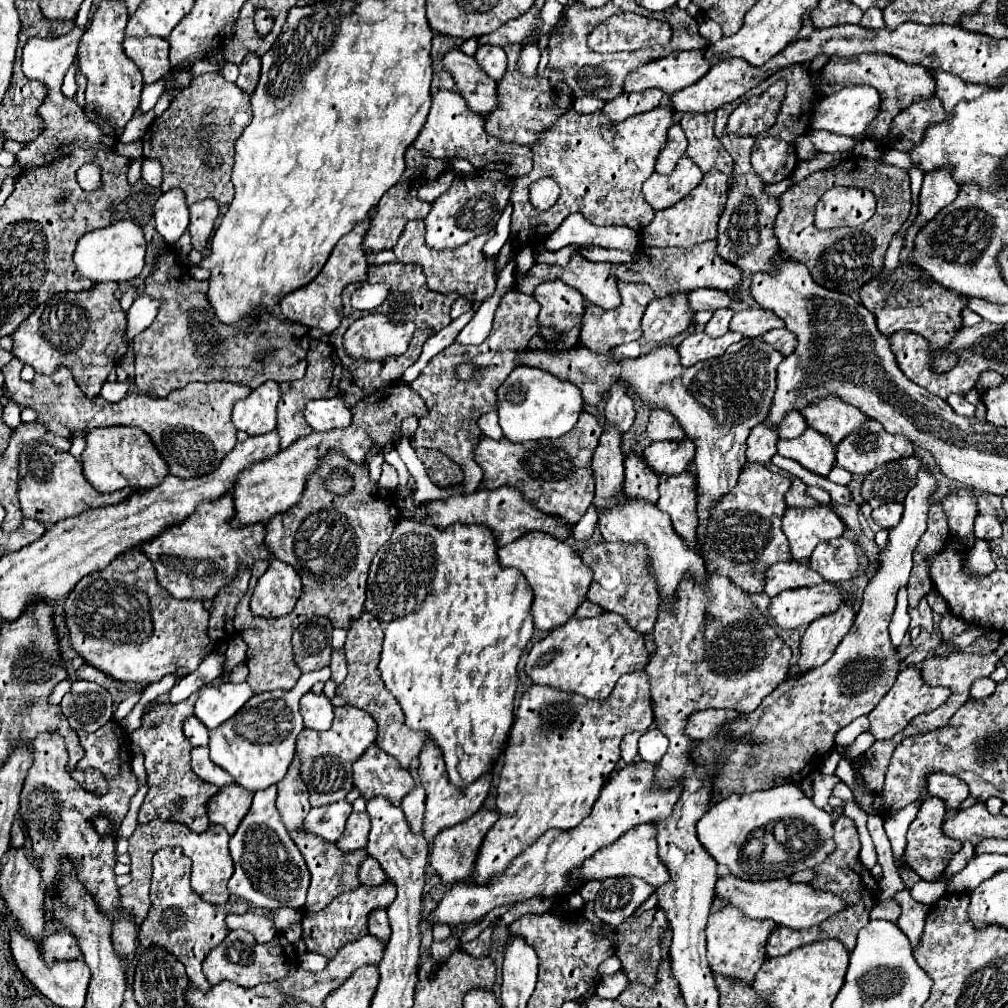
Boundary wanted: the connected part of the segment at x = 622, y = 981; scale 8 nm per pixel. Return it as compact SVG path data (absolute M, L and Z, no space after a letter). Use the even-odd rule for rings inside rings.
M622 971L602 977L596 985L595 994L603 999L616 999L627 987L628 981Z

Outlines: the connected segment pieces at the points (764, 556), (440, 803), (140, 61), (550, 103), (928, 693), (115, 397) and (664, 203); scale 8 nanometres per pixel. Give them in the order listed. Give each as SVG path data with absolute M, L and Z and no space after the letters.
M746 465L732 493L728 493L714 509L708 525L704 555L710 569L732 579L746 593L764 591L766 571L780 561L792 561L786 535L782 533L782 515L786 511L784 493L790 479L768 471L764 465Z
M426 741L426 745L424 745L424 749L420 751L418 759L420 759L420 767L418 767L420 783L422 783L424 791L426 791L424 837L426 837L428 841L432 841L434 835L438 835L442 829L466 821L470 815L474 815L474 813L482 807L482 803L484 803L486 795L488 795L488 789L490 789L492 773L488 771L488 773L484 773L484 775L480 777L480 781L468 785L466 789L458 789L458 787L454 787L454 785L448 781L446 765L444 765L444 761L442 761L442 751L434 745L434 741Z
M126 37L124 53L138 65L144 83L156 83L170 71L168 41L162 37Z
M506 45L504 51L508 55L508 71L504 79L498 83L498 101L500 109L492 115L486 115L486 131L490 135L500 137L502 141L512 141L520 145L534 145L538 143L544 129L550 129L558 117L572 109L574 95L570 87L564 85L564 77L558 71L548 71L544 77L534 75L526 77L518 71L518 57L522 45Z
M908 665L904 667L898 677L896 677L896 683L894 687L888 691L888 695L876 705L876 709L868 715L870 719L870 733L876 737L876 739L890 739L894 737L896 733L900 733L908 723L910 719L914 719L916 715L920 713L926 713L926 711L932 711L936 709L938 705L942 705L950 695L950 689L944 689L944 687L930 687L922 681L922 673L920 669L916 669L914 665Z
M128 377L128 381L126 381L126 385L122 385L122 383L104 383L102 385L102 391L100 391L100 397L104 397L106 401L110 401L110 403L116 403L116 401L120 401L126 393L128 393L128 387L132 387L132 377Z
M682 157L670 175L652 173L642 193L654 211L662 211L686 197L702 181L702 175L704 173L688 157Z

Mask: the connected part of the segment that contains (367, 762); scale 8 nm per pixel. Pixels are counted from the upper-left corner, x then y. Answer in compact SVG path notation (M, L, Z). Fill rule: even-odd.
M370 745L366 753L354 763L354 787L364 799L382 795L400 807L404 795L414 787L412 775L394 761L388 753L382 753L378 745Z

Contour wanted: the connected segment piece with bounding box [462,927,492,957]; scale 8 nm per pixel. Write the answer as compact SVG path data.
M488 927L477 938L463 945L462 949L473 957L486 956L492 945L491 934L492 929Z

